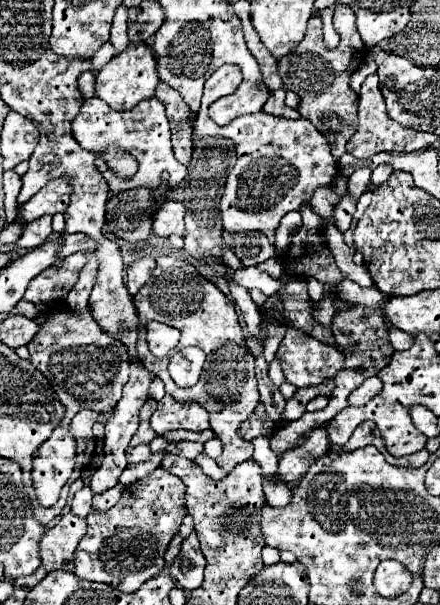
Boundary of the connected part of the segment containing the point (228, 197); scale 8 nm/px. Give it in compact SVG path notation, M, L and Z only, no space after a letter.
M231 64L221 66L209 76L203 90L203 102L193 124L193 136L225 136L233 140L237 150L237 164L229 172L229 180L221 198L223 228L231 234L259 230L263 234L269 234L271 242L275 242L273 232L275 226L279 226L279 220L287 212L299 210L303 202L309 202L317 186L329 186L337 164L331 158L327 140L307 118L289 120L283 116L265 114L261 110L259 114L239 116L227 126L217 126L207 114L209 104L221 96L231 94L238 88L242 79L241 70Z

